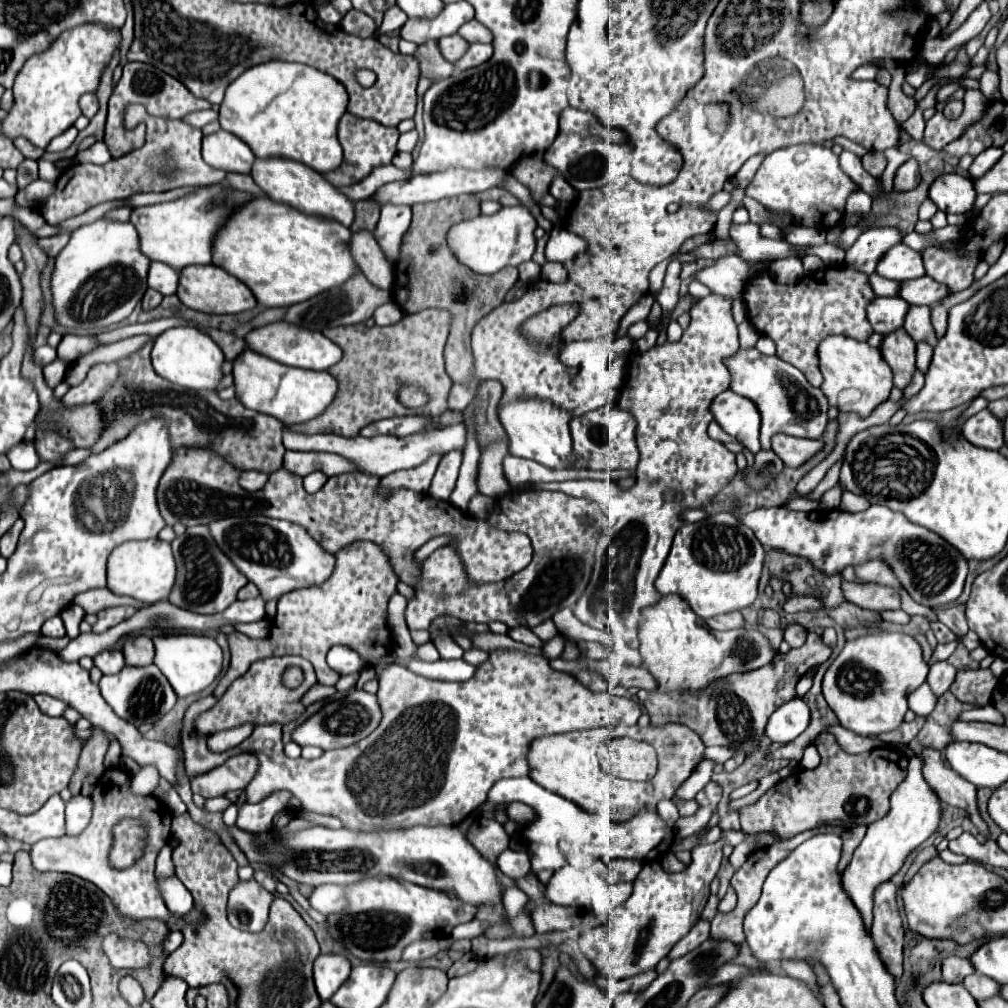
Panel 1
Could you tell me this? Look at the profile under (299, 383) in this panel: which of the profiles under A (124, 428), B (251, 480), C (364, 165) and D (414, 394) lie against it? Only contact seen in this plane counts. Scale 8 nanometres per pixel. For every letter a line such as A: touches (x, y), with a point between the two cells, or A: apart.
A: touches (258, 411)
B: apart
C: apart
D: apart

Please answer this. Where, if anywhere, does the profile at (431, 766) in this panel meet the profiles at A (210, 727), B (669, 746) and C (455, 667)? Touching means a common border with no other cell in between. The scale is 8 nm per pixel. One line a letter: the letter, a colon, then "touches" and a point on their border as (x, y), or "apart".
A: touches (202, 713)
B: touches (542, 737)
C: touches (441, 679)

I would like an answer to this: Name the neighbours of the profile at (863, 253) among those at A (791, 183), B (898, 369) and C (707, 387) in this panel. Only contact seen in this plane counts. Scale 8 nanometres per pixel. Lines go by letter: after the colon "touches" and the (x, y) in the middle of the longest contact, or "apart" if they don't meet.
A: apart
B: apart
C: apart

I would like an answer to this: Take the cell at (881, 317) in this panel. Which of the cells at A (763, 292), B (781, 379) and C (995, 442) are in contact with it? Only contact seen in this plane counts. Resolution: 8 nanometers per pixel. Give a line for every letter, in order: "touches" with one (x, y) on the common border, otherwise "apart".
A: touches (867, 316)
B: apart
C: apart

